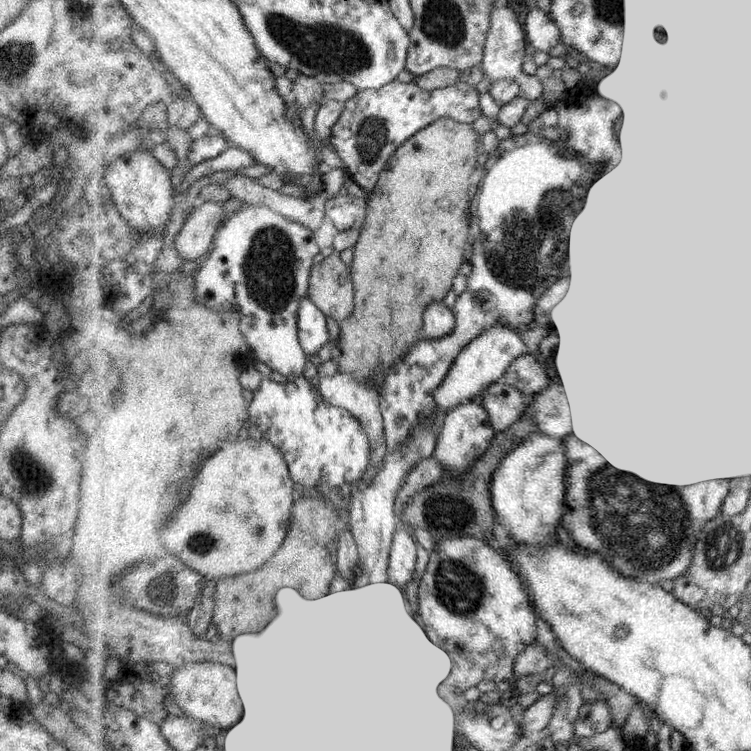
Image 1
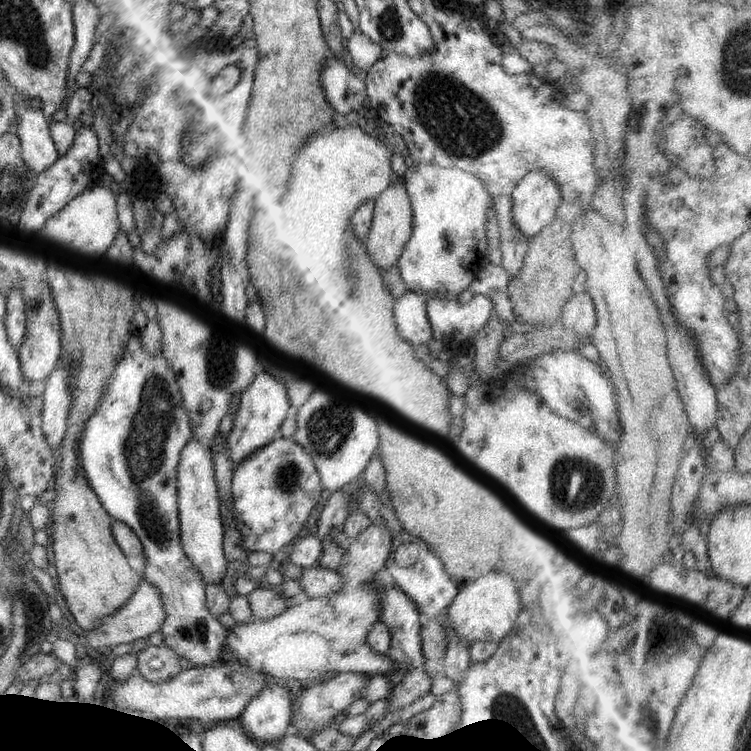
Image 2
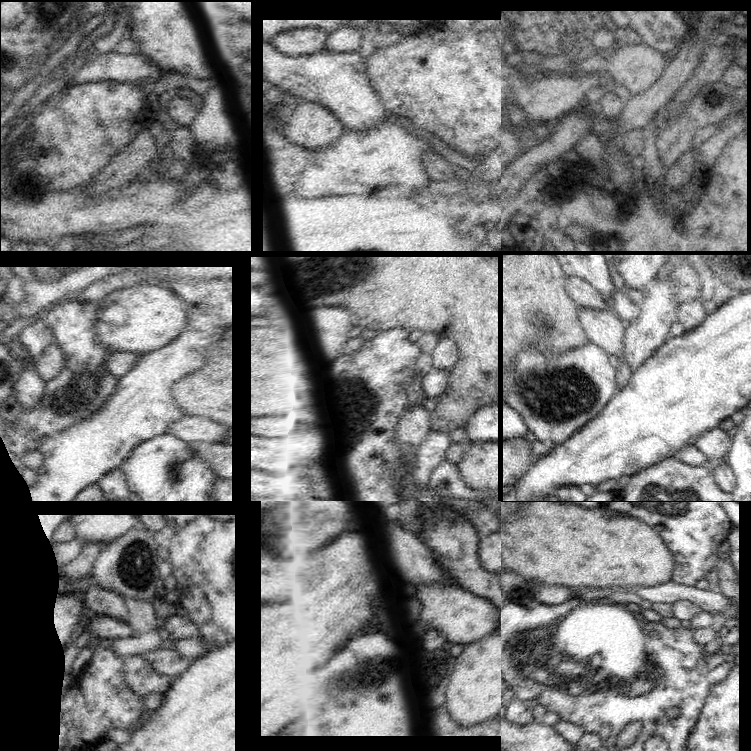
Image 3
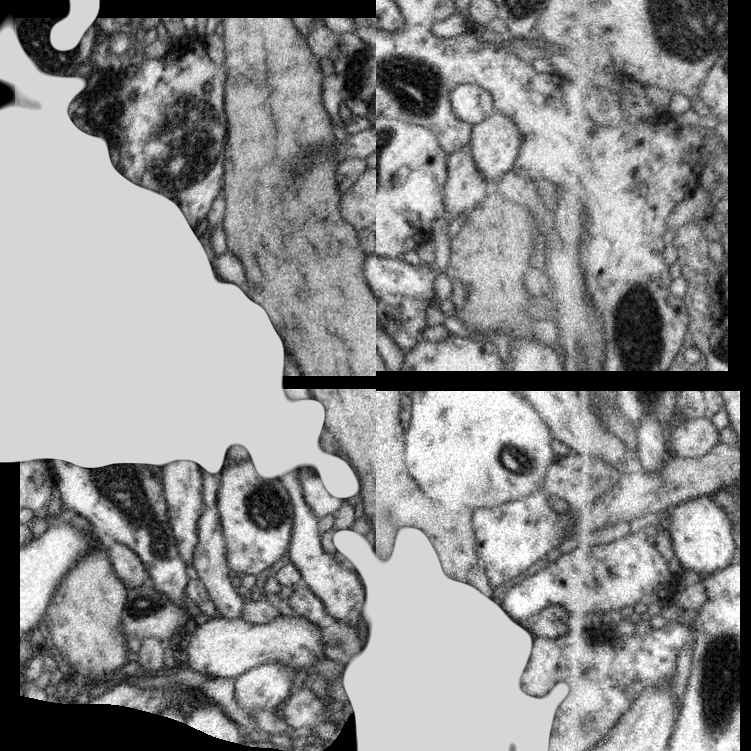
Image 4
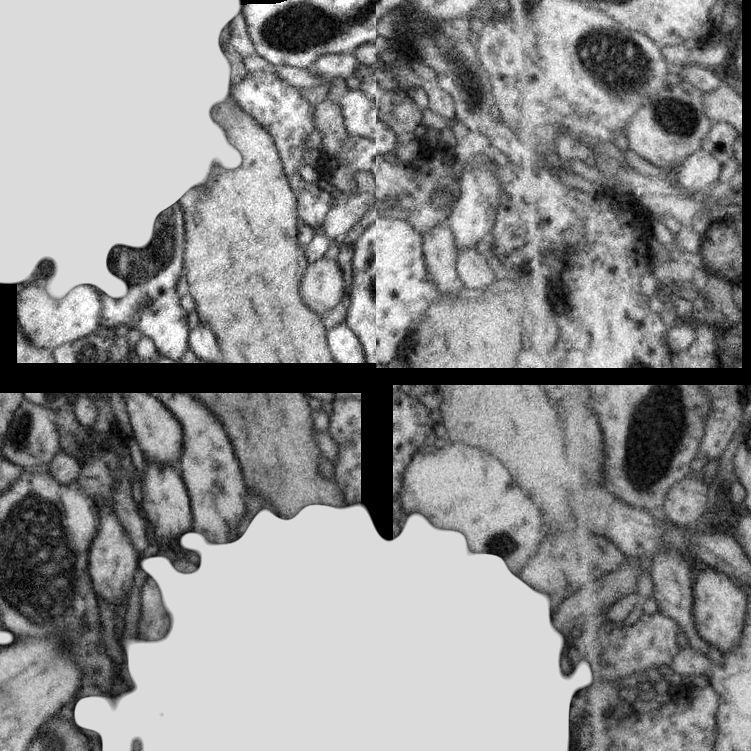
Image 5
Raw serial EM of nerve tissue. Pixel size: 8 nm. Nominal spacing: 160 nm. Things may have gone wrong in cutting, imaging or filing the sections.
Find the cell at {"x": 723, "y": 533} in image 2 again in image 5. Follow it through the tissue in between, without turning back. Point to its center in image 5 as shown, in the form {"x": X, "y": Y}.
{"x": 719, "y": 608}

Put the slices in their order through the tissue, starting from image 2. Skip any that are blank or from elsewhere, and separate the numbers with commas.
2, 4, 5, 1, 3

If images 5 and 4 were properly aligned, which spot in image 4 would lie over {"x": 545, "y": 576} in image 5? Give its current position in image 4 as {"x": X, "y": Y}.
{"x": 544, "y": 494}

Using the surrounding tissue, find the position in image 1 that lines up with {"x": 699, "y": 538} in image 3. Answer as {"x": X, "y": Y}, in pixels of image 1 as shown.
{"x": 417, "y": 98}

